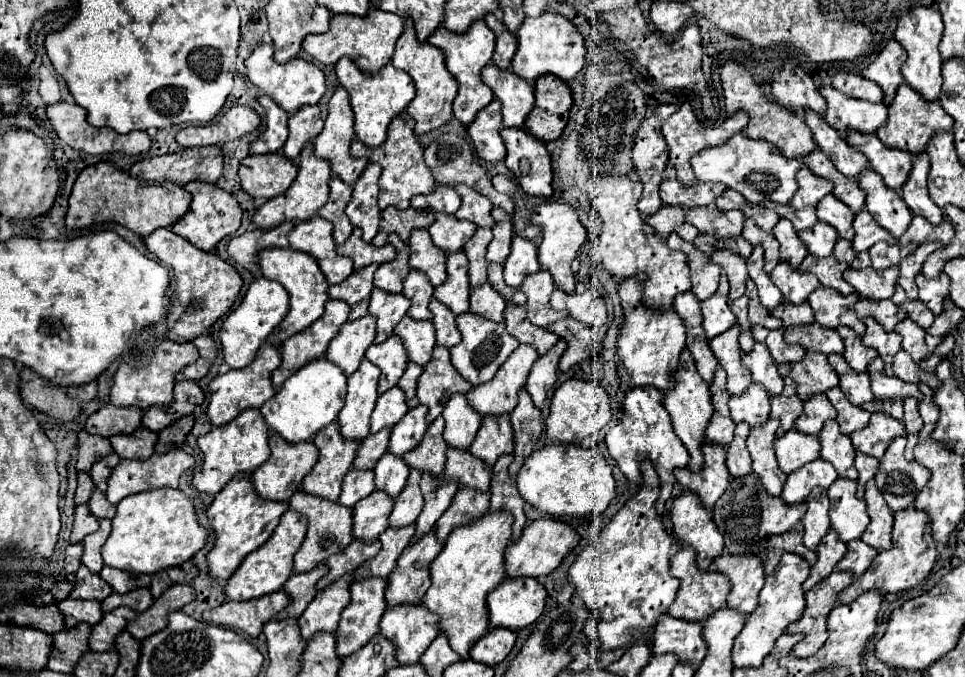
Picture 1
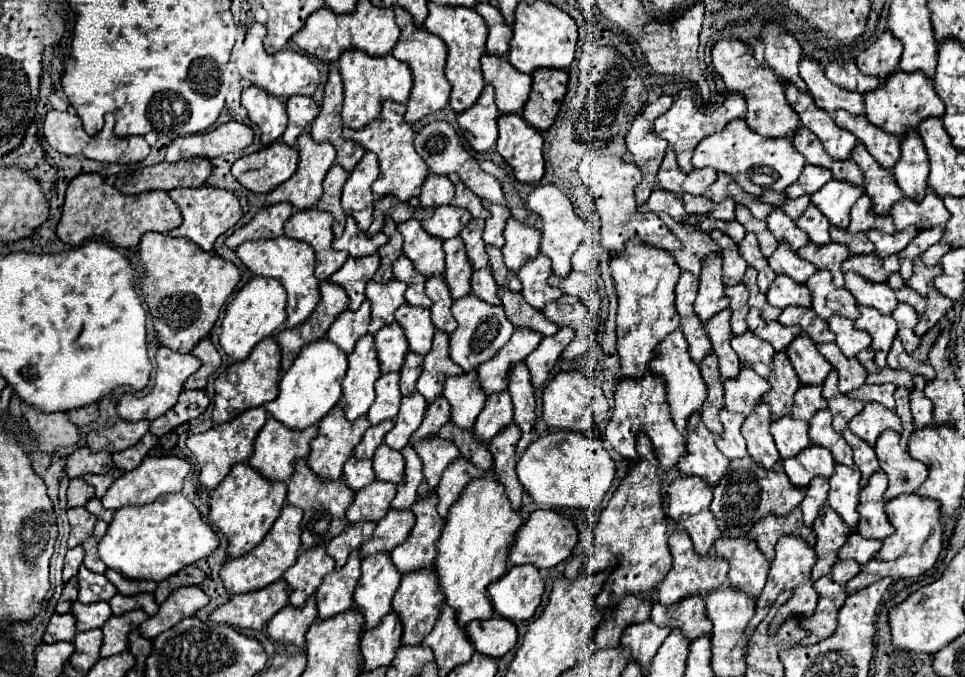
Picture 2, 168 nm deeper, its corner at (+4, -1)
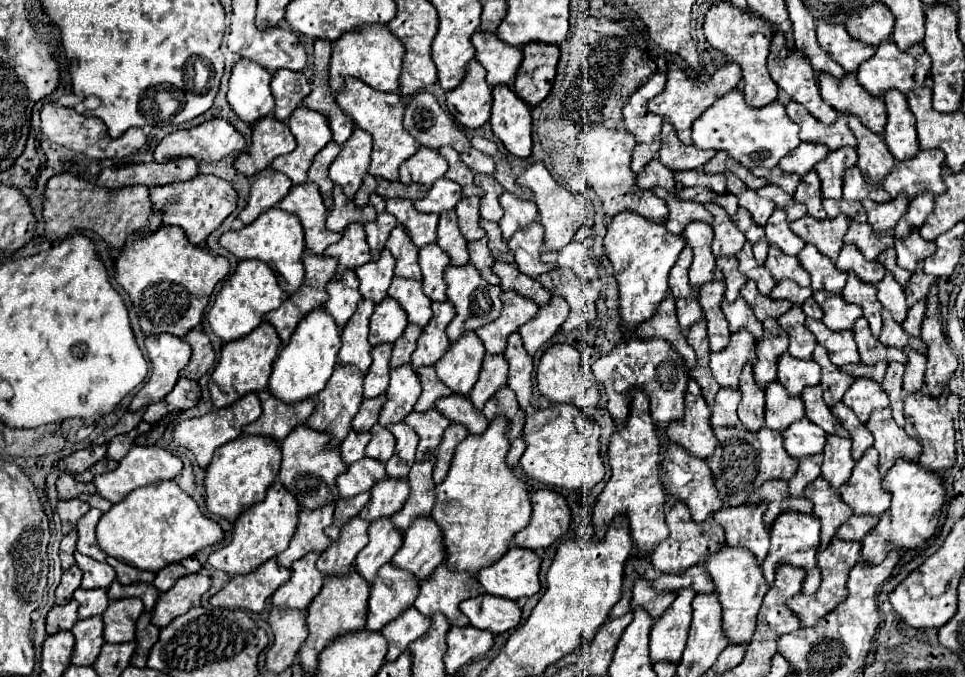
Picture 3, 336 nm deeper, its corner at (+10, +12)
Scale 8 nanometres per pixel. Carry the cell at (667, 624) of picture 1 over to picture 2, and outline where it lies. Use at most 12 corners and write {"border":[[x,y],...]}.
{"border":[[701,596],[679,606],[653,604],[651,622],[687,640],[711,634]]}

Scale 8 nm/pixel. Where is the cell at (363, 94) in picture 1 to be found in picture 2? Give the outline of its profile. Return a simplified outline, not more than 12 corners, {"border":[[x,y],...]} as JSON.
{"border":[[347,50],[341,116],[361,130],[381,104],[407,102],[411,70],[391,54]]}

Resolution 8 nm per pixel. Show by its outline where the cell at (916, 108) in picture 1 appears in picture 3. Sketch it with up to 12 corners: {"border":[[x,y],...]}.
{"border":[[893,41],[857,69],[871,95],[933,83],[923,45]]}

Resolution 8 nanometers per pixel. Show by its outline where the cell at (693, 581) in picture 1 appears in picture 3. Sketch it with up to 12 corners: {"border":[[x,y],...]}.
{"border":[[683,501],[651,553],[661,573],[683,573],[725,545],[717,521],[693,523]]}

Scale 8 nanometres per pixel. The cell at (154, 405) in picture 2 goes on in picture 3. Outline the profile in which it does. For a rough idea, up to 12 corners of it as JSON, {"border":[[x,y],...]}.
{"border":[[149,335],[151,381],[129,411],[171,393],[189,363],[189,345],[175,335]]}

